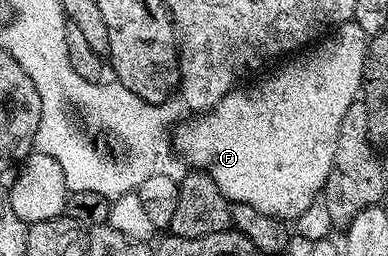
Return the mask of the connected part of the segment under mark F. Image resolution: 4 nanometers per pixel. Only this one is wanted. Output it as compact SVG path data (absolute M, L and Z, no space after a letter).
M354 22L339 25L314 46L284 59L271 70L276 72L268 71L259 78L264 80L248 83L247 92L236 90L225 94L214 110L192 115L192 120L185 121L183 125L180 123L173 132L174 151L184 165L209 174L209 178L213 178L215 185L230 200L253 206L253 210L261 210L261 214L269 214L278 220L294 222L300 214L309 210L314 200L320 199L329 178L341 118L345 118L345 110L349 110L349 106L353 106L353 102L361 96L368 43L369 37L361 26Z

